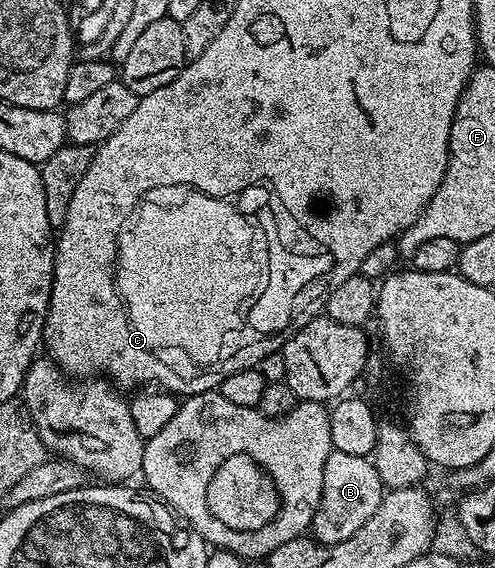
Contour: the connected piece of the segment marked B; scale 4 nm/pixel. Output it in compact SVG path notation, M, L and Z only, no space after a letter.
M332 450L329 460L325 460L323 491L317 512L311 521L310 533L315 541L324 547L341 544L341 540L349 540L349 536L353 536L353 532L357 532L357 528L361 528L361 524L365 524L365 520L369 520L369 516L373 516L373 512L377 512L384 493L383 481L370 457L349 456L349 452Z

